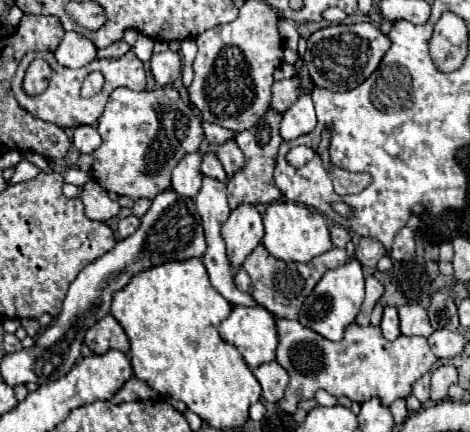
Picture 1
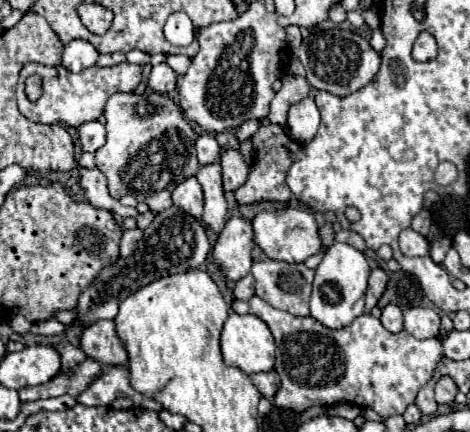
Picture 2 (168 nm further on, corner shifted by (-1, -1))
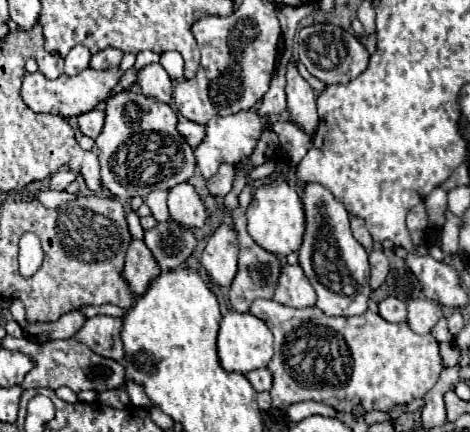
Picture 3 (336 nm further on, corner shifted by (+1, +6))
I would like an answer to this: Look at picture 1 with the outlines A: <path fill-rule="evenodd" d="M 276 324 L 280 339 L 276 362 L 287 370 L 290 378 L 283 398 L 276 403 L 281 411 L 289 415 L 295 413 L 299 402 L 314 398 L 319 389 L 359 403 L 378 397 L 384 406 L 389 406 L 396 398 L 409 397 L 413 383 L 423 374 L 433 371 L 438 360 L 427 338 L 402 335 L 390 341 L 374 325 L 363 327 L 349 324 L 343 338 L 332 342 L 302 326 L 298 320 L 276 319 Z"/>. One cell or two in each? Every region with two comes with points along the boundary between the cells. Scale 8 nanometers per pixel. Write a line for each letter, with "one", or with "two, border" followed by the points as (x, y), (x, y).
A: one

